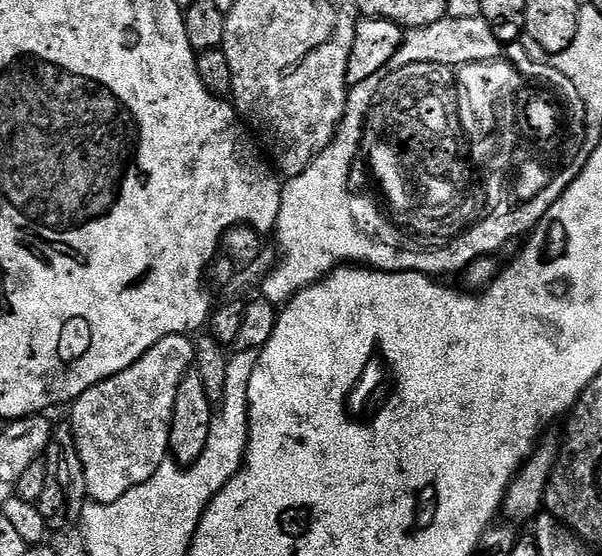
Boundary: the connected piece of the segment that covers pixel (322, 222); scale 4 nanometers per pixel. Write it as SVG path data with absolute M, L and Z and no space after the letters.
M383 72L373 74L373 78L365 78L365 82L354 85L347 93L347 109L343 115L343 121L339 123L339 129L335 132L335 138L331 145L317 157L305 171L296 176L290 177L282 185L283 193L281 194L281 210L279 217L275 223L274 239L279 239L279 260L270 269L269 274L262 277L263 292L262 299L265 299L274 306L282 306L296 296L302 288L308 288L310 284L316 284L318 280L322 280L328 272L340 266L366 266L372 270L380 272L397 272L402 269L404 272L425 272L428 274L439 274L435 272L459 272L471 267L474 260L494 257L498 248L506 246L510 240L526 237L531 229L535 227L535 223L549 210L549 206L553 206L553 202L557 202L558 198L555 192L563 192L561 182L554 183L552 188L539 194L538 197L526 204L521 210L517 210L514 214L508 214L505 218L492 218L487 223L479 225L474 231L466 232L466 235L459 239L448 248L442 248L436 252L434 256L402 256L398 247L393 251L387 252L387 248L375 248L375 244L367 244L367 240L363 240L363 234L355 232L355 224L351 224L351 216L347 216L347 200L343 200L343 184L347 179L347 164L351 164L351 152L355 152L355 145L358 144L360 125L363 121L363 112L367 111L367 103L371 100L371 93L375 91L375 85L379 84L379 79Z

